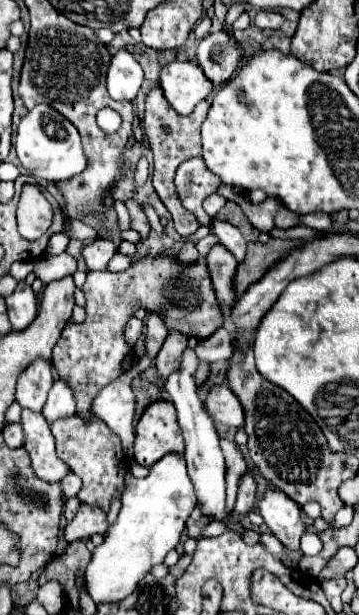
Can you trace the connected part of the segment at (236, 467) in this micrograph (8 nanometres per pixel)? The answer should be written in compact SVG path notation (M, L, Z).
M223 439L221 441L221 449L223 449L223 455L225 455L225 461L227 461L227 511L233 511L233 505L235 505L235 499L237 499L237 489L239 489L239 479L245 475L247 471L247 465L245 465L245 459L241 455L241 451L237 449L237 445L229 439Z

